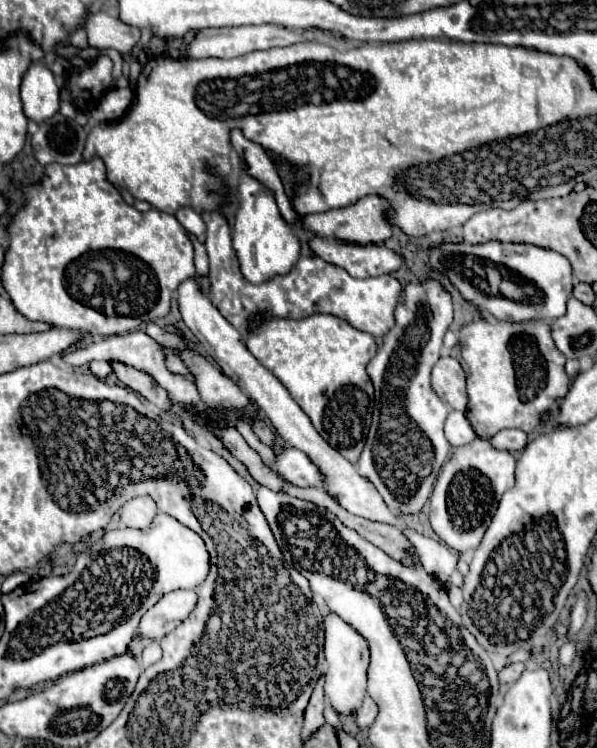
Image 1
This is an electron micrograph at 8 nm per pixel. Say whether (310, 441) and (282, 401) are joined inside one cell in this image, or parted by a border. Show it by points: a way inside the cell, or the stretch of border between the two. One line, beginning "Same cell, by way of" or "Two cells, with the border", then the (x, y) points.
Same cell, by way of (296, 434)

